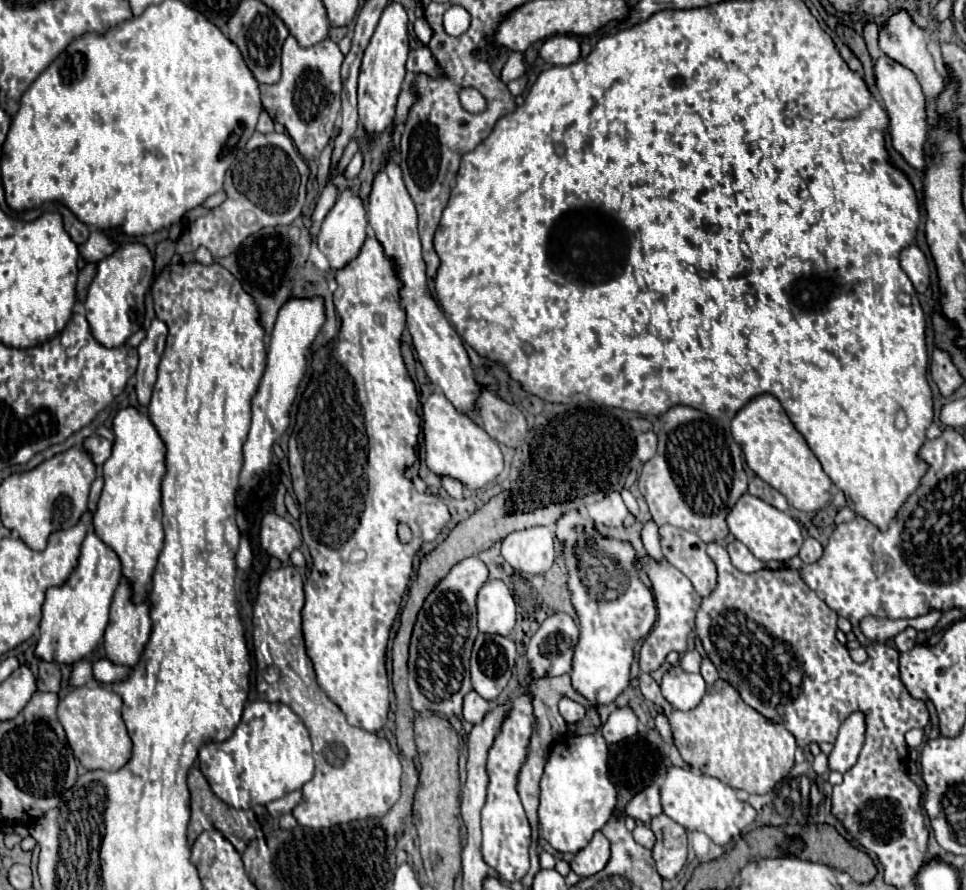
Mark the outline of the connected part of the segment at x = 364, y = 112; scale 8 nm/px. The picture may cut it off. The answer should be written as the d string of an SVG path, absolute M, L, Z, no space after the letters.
M390 3L380 23L364 51L362 67L360 67L360 79L358 79L358 123L364 127L366 133L384 133L392 125L396 97L400 93L402 81L404 81L404 65L408 57L408 15L402 5Z

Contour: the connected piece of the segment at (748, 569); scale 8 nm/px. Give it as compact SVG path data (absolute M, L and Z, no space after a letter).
M730 541L728 543L728 553L730 553L730 559L732 559L732 565L736 569L740 569L742 573L754 573L754 571L760 571L764 567L764 561L756 559L750 549L740 543L740 541Z

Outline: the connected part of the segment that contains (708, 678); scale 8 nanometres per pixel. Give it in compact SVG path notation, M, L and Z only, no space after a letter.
M704 657L704 661L702 661L702 669L700 669L700 675L704 677L704 681L706 681L708 685L712 685L712 683L718 679L718 671L716 671L716 667L712 665L712 661L710 661L708 657Z

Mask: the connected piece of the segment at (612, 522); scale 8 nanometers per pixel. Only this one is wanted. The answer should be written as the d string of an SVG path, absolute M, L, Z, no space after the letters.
M612 491L602 501L590 505L588 507L588 515L592 517L592 521L602 523L602 525L614 529L614 527L620 527L622 525L624 517L628 515L628 509L626 509L620 493Z

